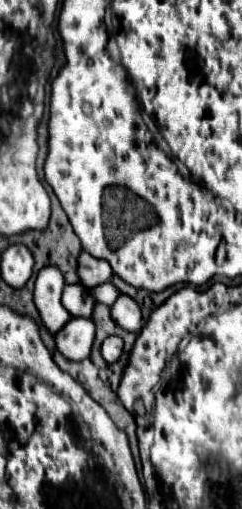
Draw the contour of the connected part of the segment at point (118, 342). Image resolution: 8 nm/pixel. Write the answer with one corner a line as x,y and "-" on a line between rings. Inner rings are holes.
109,336
109,338
105,338
105,342
103,342
103,346
101,346
101,356
103,356
109,364
113,364
113,362
117,362
117,360
121,358
121,354
123,354
123,340
121,340
119,336

